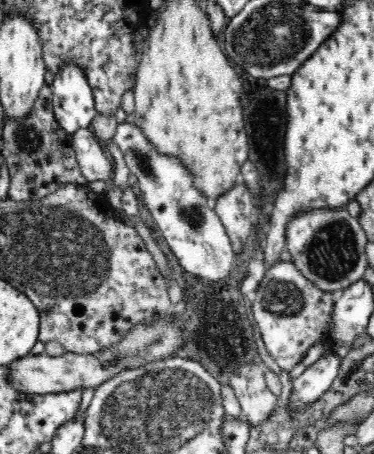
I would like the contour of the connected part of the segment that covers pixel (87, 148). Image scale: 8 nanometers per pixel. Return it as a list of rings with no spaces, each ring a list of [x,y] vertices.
[[[78,127],[70,136],[76,160],[86,183],[110,183],[114,176],[113,162],[109,154],[102,150],[90,128]]]

